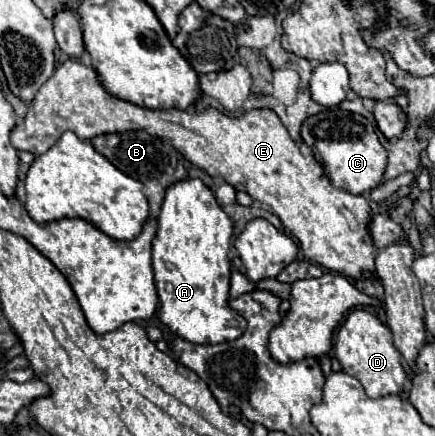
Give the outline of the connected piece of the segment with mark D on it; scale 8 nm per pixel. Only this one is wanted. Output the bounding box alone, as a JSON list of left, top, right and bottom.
[334,310,408,398]

